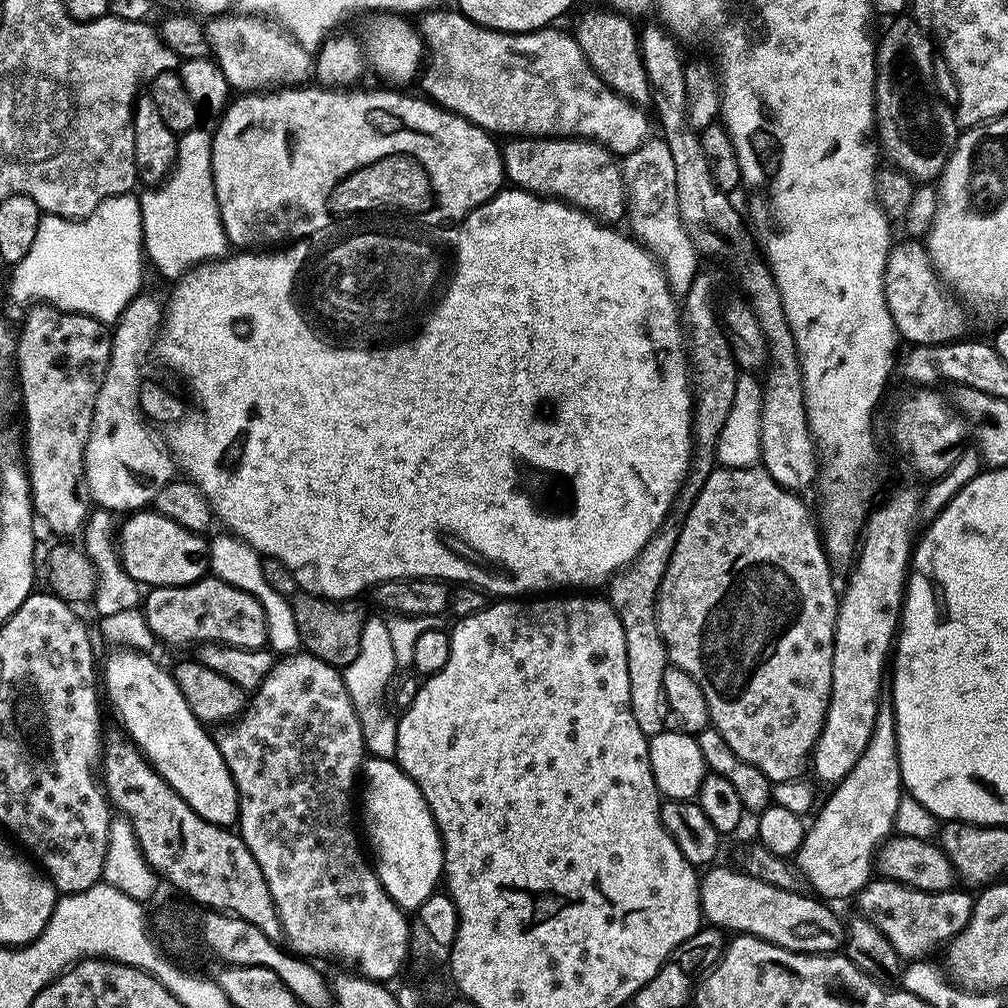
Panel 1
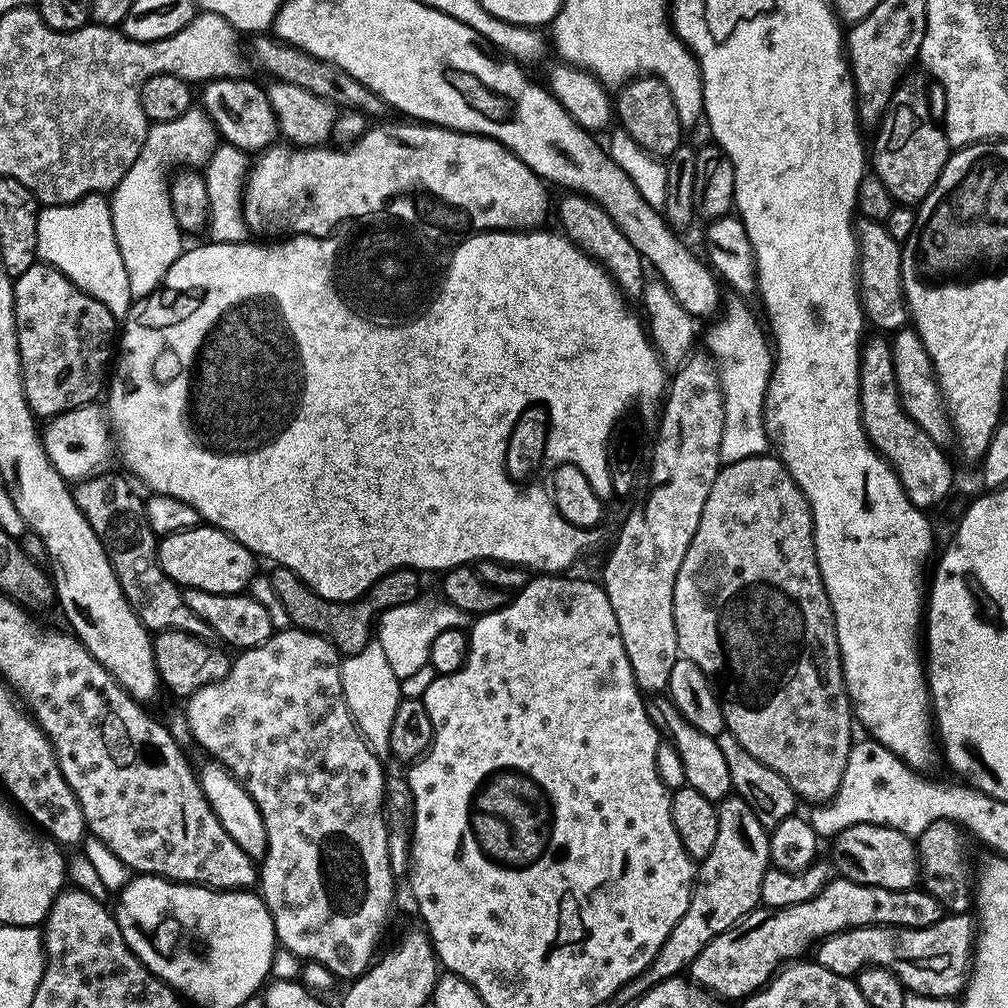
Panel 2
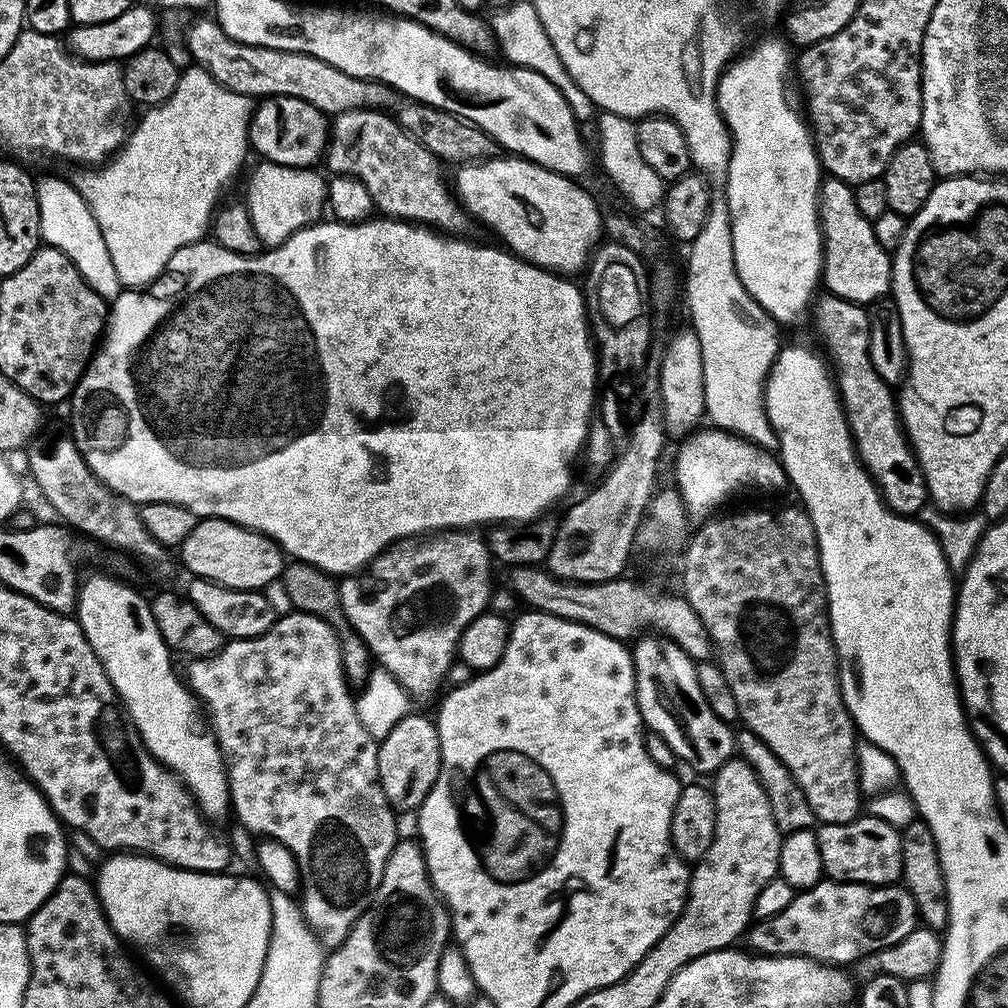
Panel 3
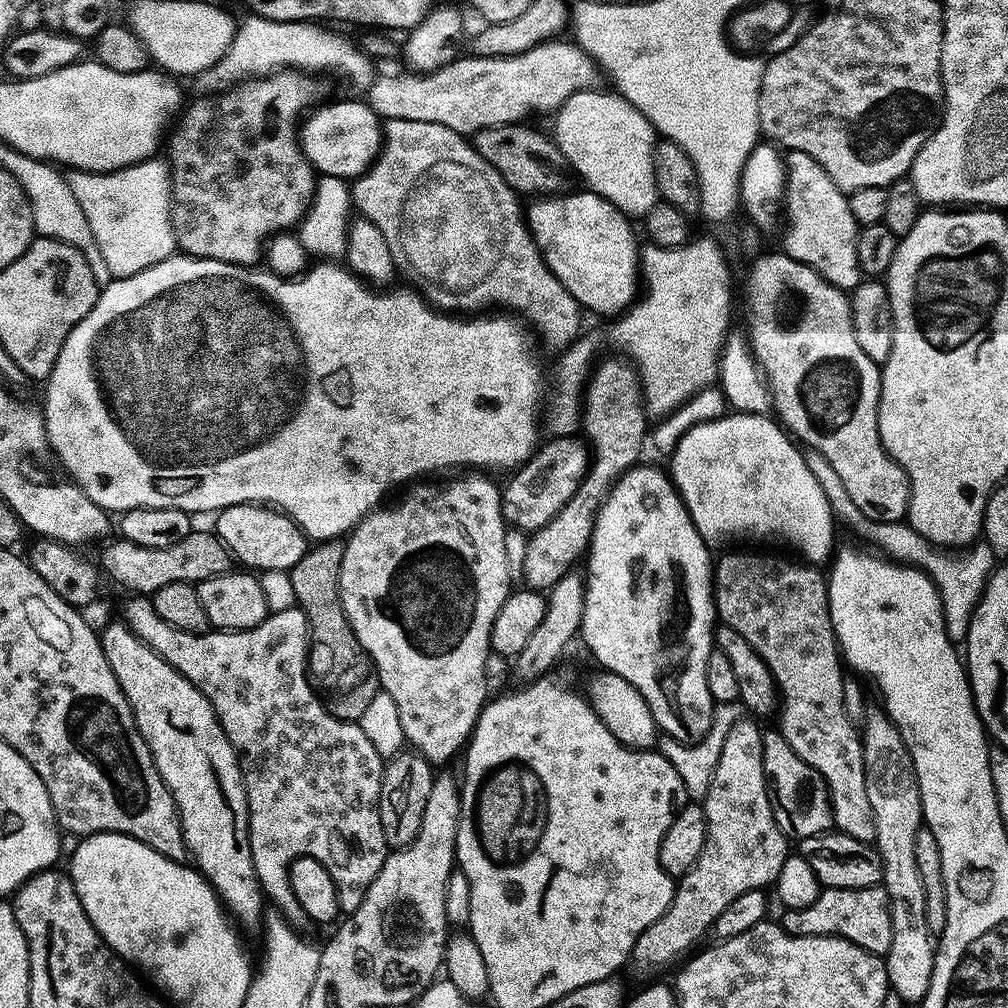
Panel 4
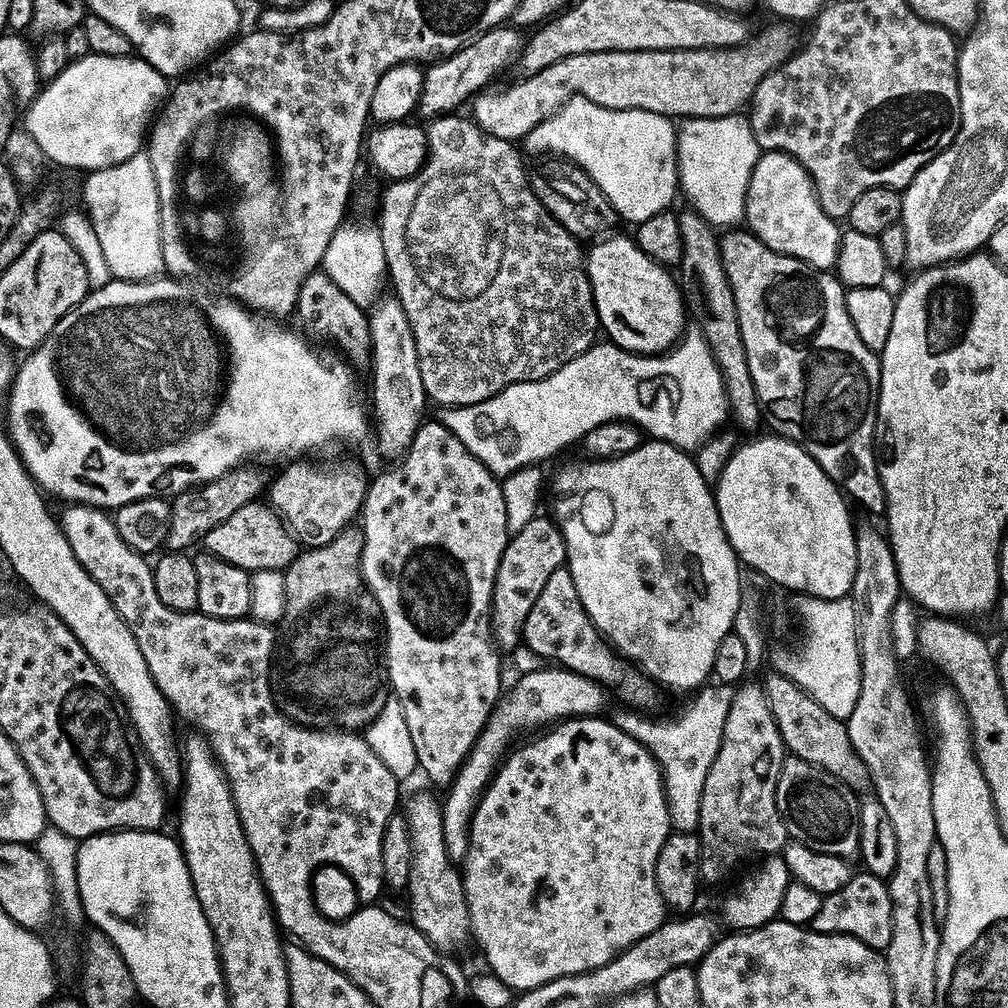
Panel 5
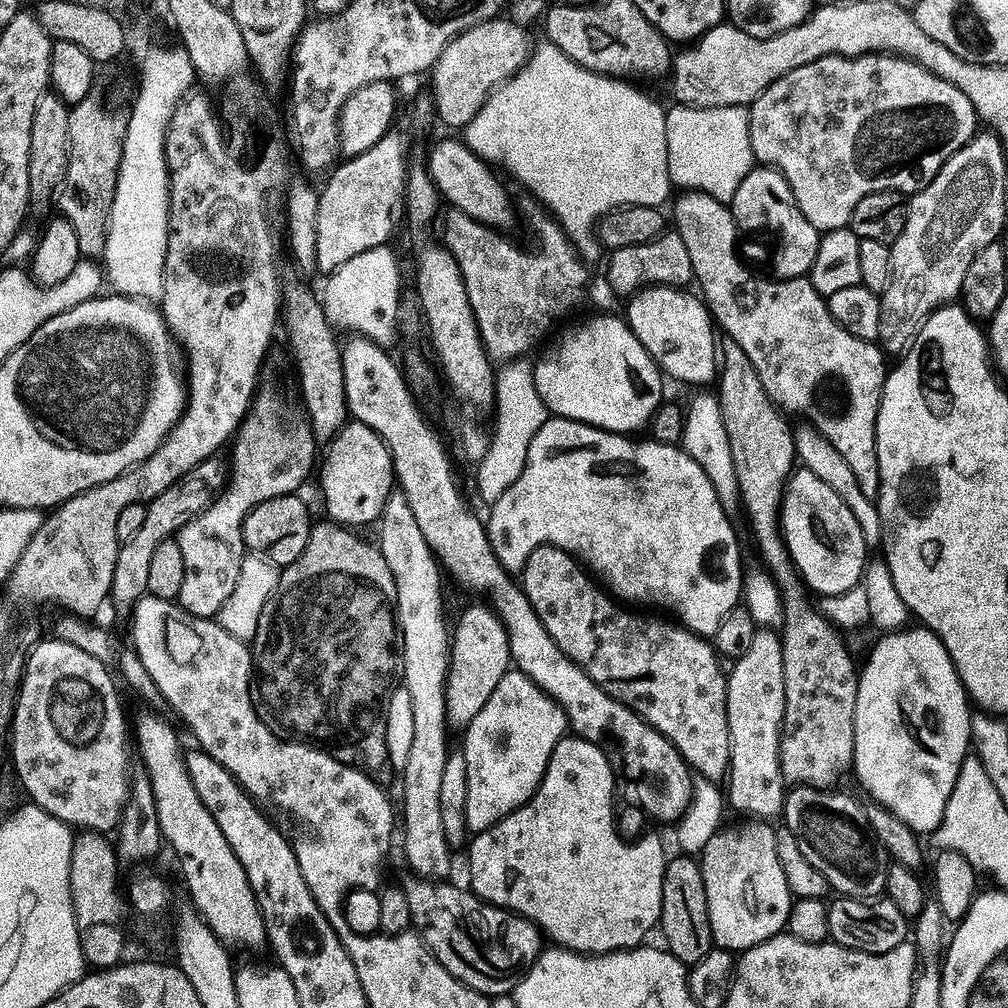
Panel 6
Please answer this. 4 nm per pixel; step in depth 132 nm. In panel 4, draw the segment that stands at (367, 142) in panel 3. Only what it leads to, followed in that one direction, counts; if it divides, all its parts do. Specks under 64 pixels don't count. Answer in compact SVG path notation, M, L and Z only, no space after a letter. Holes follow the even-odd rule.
M390 120L383 125L383 131L386 139L376 163L372 166L371 171L365 173L363 177L351 185L352 203L355 211L363 219L373 223L382 232L383 237L386 238L386 243L390 246L390 253L393 254L393 260L396 263L399 275L403 278L405 276L409 280L405 281L441 313L453 313L458 296L468 291L468 308L472 311L469 313L484 314L489 310L511 310L513 313L525 312L532 319L533 326L540 331L541 338L550 349L558 350L557 352L569 350L585 331L585 313L582 311L579 302L571 296L570 291L566 290L566 287L562 286L562 282L551 272L550 266L544 260L544 256L540 252L538 245L536 245L536 240L528 227L525 209L520 209L521 197L506 183L502 178L502 174L498 174L498 170L494 170L494 166L490 166L490 162L486 162L486 158L482 158L482 154L478 154L478 150L472 145L469 137L458 134L446 126L438 126L434 122ZM428 231L436 233L433 236L424 236L424 232ZM508 308L513 308L513 310Z

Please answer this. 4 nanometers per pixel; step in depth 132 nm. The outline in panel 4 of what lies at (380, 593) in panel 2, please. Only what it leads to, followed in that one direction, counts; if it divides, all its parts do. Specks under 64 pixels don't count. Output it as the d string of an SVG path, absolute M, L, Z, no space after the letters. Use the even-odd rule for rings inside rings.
M317 543L304 555L302 562L298 562L298 566L292 568L290 575L294 582L294 594L302 598L302 607L308 614L308 623L312 626L313 641L308 657L310 679L322 693L327 707L339 720L358 722L366 706L374 702L374 698L380 695L382 689L376 665L349 628L348 619L344 616L344 607L340 605L343 557L343 543ZM328 632L336 632L337 640L328 640Z

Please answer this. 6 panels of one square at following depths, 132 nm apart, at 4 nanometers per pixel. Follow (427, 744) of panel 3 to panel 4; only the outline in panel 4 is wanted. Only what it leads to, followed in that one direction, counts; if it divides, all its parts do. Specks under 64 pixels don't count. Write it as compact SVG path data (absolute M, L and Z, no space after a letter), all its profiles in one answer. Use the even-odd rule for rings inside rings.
M405 750L387 761L382 782L380 817L382 834L386 834L389 849L409 848L422 831L422 814L426 814L426 802L430 802L430 790L434 779L433 765L415 750Z

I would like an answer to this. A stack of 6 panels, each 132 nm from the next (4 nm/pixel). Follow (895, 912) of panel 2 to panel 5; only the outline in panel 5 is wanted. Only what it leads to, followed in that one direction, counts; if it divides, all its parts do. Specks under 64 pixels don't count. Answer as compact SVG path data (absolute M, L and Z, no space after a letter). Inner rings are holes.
M853 875L851 882L842 890L838 890L838 894L824 897L822 910L818 910L818 918L814 918L810 927L818 934L849 936L855 940L861 940L863 944L871 948L887 950L894 930L892 889L876 876Z

